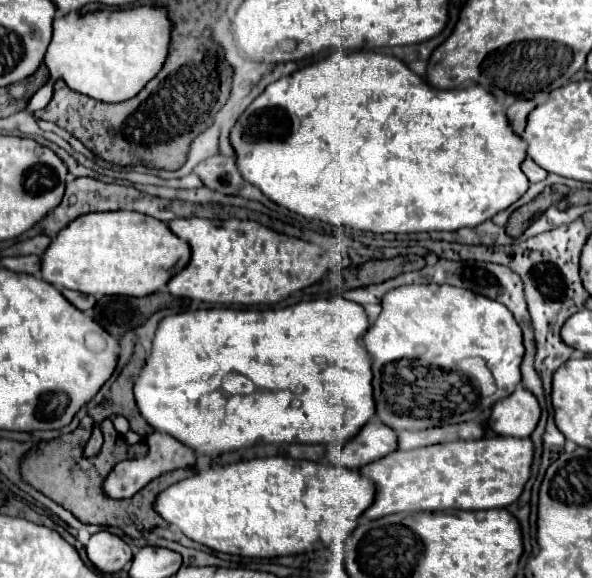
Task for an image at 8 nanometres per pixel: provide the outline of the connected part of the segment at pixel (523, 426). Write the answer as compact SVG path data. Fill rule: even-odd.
M518 386L508 398L500 400L492 408L488 426L502 436L526 438L534 432L540 420L540 404L532 392Z

